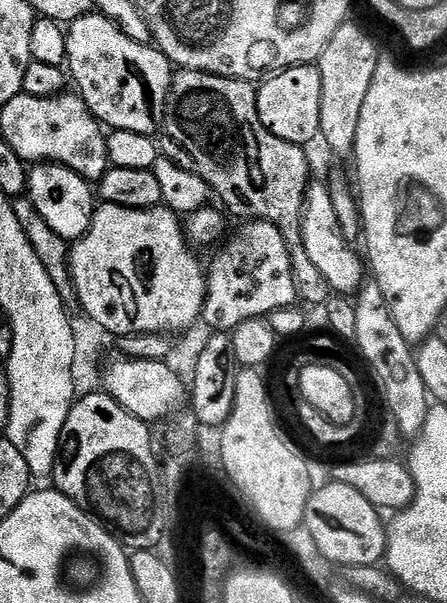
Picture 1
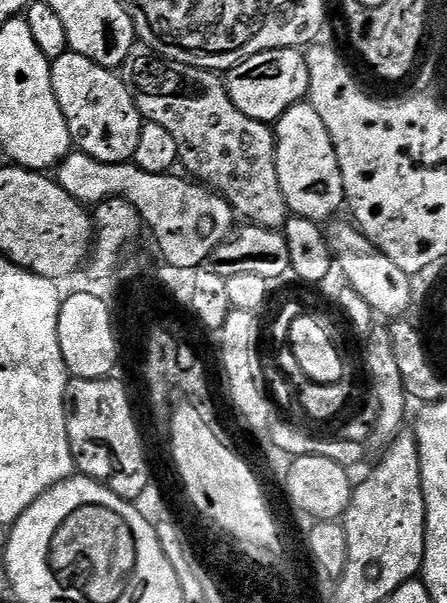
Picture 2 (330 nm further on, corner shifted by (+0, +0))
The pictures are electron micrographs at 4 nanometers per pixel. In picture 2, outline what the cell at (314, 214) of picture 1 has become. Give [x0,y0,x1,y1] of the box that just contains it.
[274,102,346,222]

